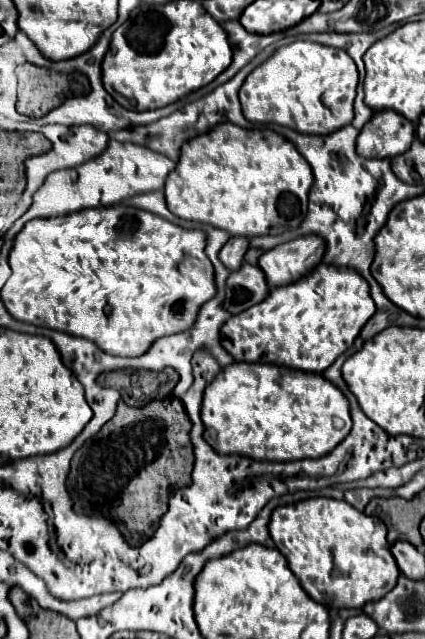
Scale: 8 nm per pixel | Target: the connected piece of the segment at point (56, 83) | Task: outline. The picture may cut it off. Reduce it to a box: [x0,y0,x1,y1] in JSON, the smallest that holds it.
[17,63,89,117]

